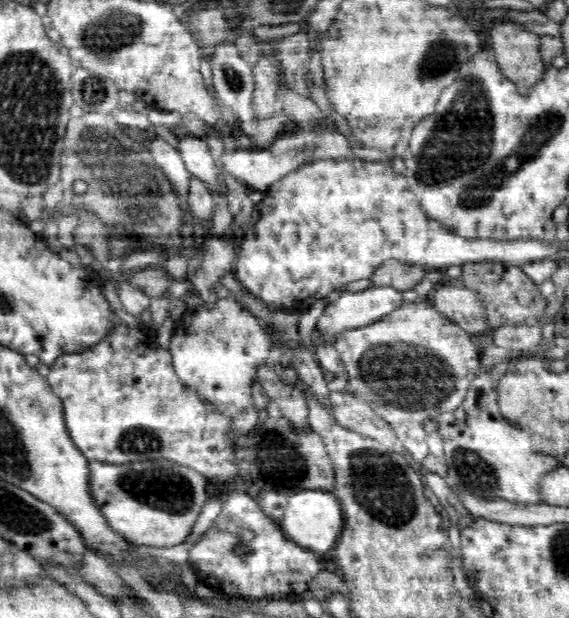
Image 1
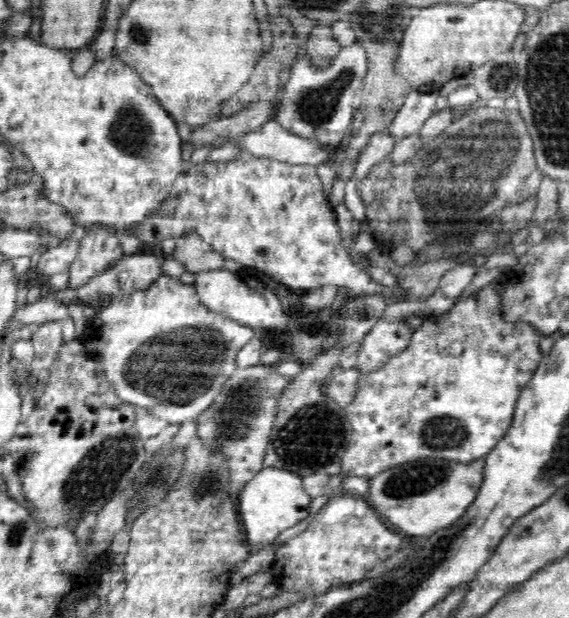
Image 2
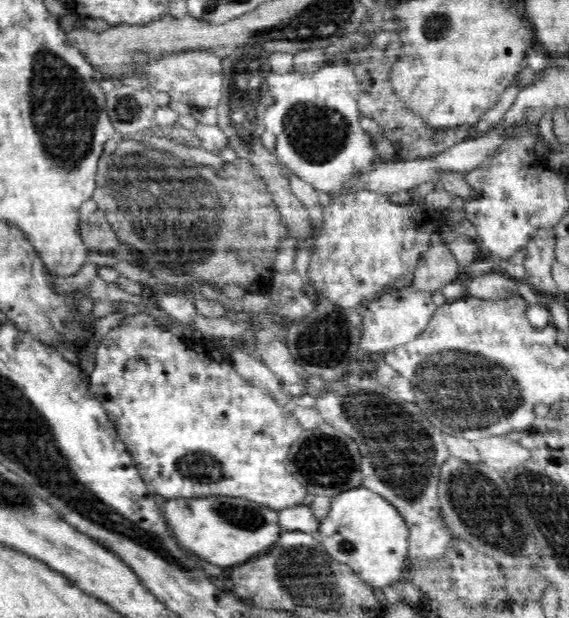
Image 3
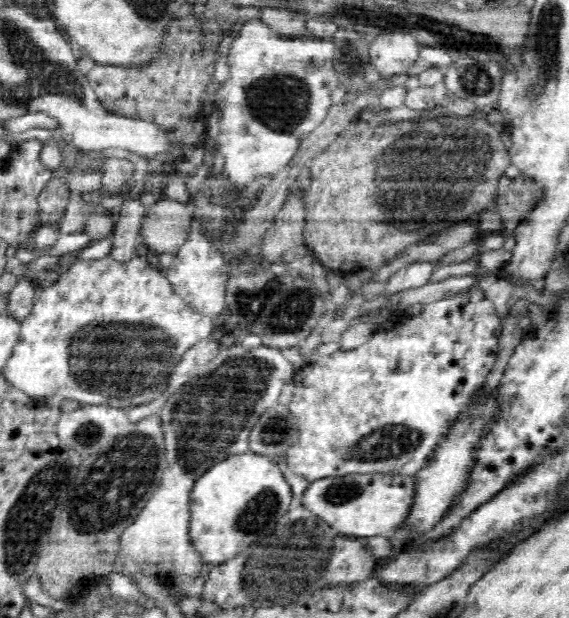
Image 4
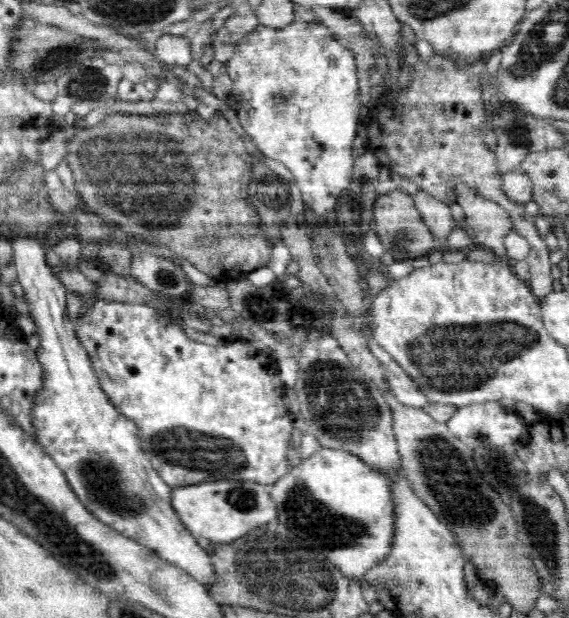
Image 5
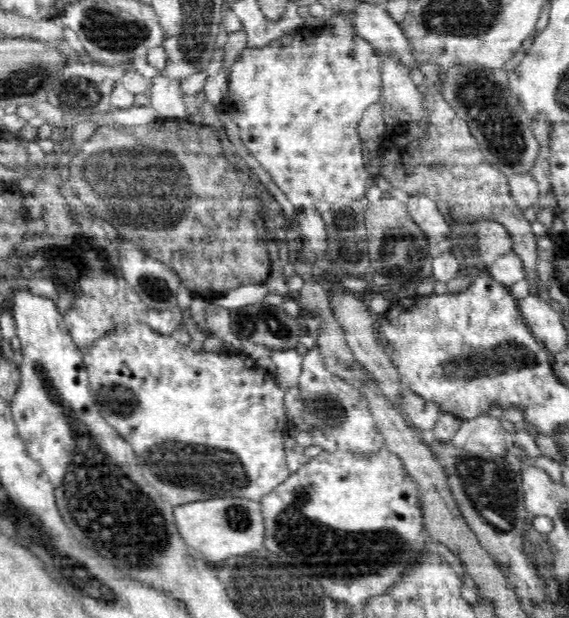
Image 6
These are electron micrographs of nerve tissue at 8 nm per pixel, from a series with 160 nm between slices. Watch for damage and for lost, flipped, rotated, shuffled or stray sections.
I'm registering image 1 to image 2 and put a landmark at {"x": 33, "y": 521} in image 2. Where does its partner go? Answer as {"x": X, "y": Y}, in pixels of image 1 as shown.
{"x": 556, "y": 541}

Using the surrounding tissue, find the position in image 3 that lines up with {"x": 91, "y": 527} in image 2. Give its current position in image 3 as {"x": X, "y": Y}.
{"x": 546, "y": 548}

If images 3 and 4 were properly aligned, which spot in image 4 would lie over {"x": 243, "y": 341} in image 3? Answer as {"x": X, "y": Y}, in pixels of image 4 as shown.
{"x": 356, "y": 308}

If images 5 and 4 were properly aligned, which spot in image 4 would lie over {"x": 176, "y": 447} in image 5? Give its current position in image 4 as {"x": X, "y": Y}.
{"x": 392, "y": 447}

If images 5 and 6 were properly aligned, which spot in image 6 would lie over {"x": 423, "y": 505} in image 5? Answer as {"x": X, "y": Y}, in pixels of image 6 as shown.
{"x": 414, "y": 520}

